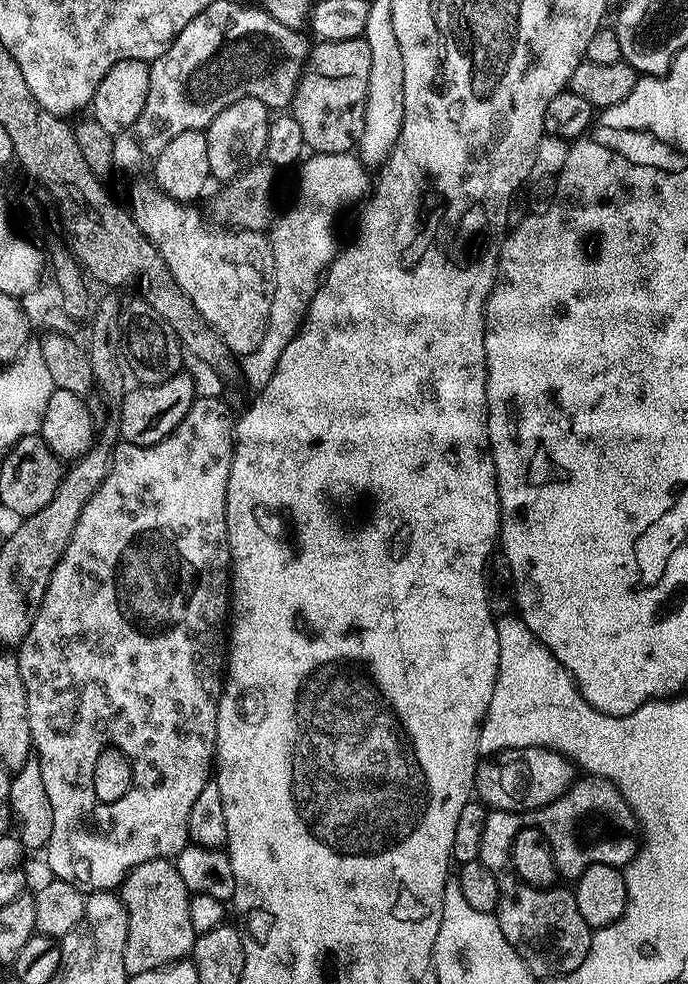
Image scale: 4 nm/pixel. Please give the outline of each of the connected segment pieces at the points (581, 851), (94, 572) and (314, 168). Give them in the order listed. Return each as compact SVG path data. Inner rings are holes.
M588 774L583 778L577 779L558 799L544 808L538 808L535 812L514 812L515 829L518 832L534 825L538 830L542 830L542 834L546 834L552 847L554 862L558 865L559 875L563 879L565 876L569 882L579 880L581 874L592 864L627 866L635 858L642 839L640 823L618 789L601 776Z
M201 395L190 406L186 418L168 435L162 438L154 446L134 446L120 442L112 452L112 462L109 466L108 476L98 485L96 492L84 504L81 510L81 516L76 521L73 528L72 539L65 546L60 560L53 568L49 576L49 584L46 586L44 597L41 600L40 609L37 610L33 624L29 632L18 647L18 655L15 657L20 667L20 677L26 686L26 706L28 707L28 721L30 722L30 734L32 735L32 747L34 749L35 759L39 760L42 772L43 785L46 786L47 797L50 798L51 809L53 811L53 830L46 845L48 852L48 868L52 871L51 875L62 882L70 882L78 891L85 894L93 892L106 892L116 890L124 883L124 877L132 869L137 868L142 862L151 860L172 860L181 850L190 842L188 839L188 823L190 822L190 810L194 806L198 793L202 786L210 783L214 776L214 761L216 758L216 715L220 705L220 693L222 691L222 681L226 676L226 625L230 620L230 565L232 563L232 551L228 549L228 531L226 530L226 482L230 478L230 466L232 465L232 449L234 447L234 412L228 409L228 404L224 400L219 400L216 396ZM104 736L114 738L118 744L122 744L134 758L136 758L136 774L130 778L126 792L123 792L122 798L118 802L104 802L96 790L96 752L98 744Z
M352 152L313 153L301 166L296 198L288 212L275 221L268 234L274 254L274 299L271 303L270 318L267 320L266 334L258 350L242 360L242 374L244 372L254 388L261 388L270 382L282 353L304 325L304 318L322 283L325 270L338 254L331 230L336 214L342 204L360 198L362 200L372 188L372 178L366 172L367 167Z

